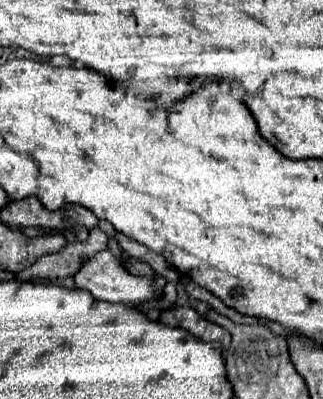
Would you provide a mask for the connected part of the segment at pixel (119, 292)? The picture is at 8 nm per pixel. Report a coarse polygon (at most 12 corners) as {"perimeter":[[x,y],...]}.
{"perimeter":[[109,251],[91,257],[75,287],[133,307],[153,299],[163,277],[131,275]]}

